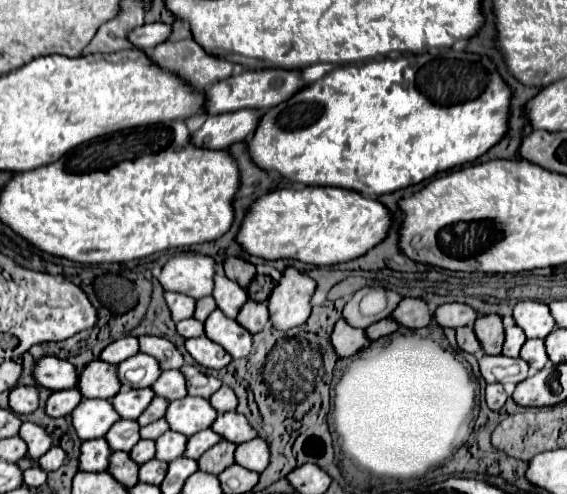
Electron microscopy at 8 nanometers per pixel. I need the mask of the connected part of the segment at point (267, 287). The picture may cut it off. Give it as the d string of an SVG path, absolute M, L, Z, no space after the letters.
M256 276L248 286L248 296L256 302L266 302L274 288L274 280L270 276Z

